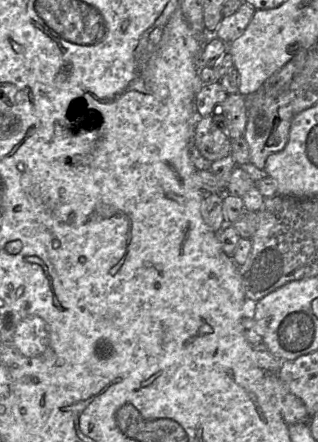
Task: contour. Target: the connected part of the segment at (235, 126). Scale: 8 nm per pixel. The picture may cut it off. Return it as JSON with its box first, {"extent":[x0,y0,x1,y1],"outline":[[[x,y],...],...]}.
{"extent":[215,94,247,139],"outline":[[[229,94],[221,106],[215,107],[215,115],[224,118],[225,133],[230,139],[238,139],[244,136],[247,123],[246,97],[243,95]]]}

